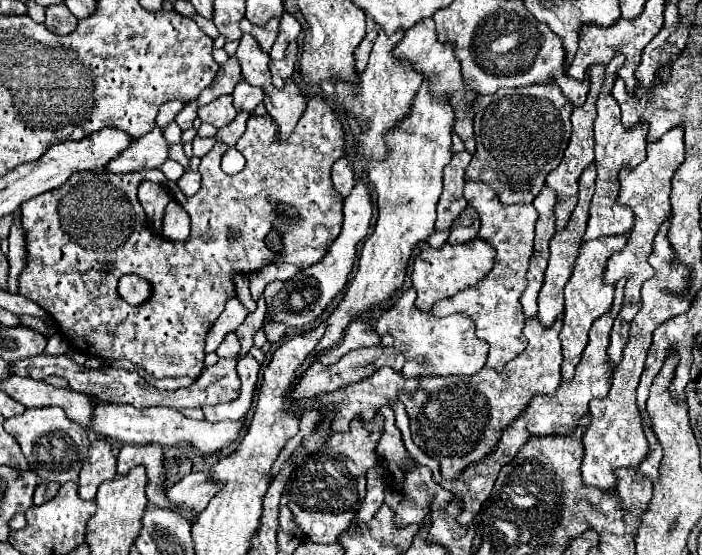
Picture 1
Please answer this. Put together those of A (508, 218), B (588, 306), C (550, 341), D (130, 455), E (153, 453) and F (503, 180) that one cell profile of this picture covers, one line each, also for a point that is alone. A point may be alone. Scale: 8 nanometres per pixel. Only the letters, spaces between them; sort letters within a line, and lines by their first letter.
A
B
C
D E
F

